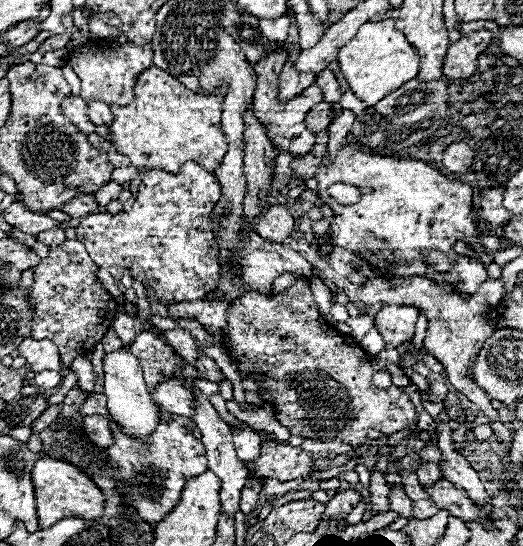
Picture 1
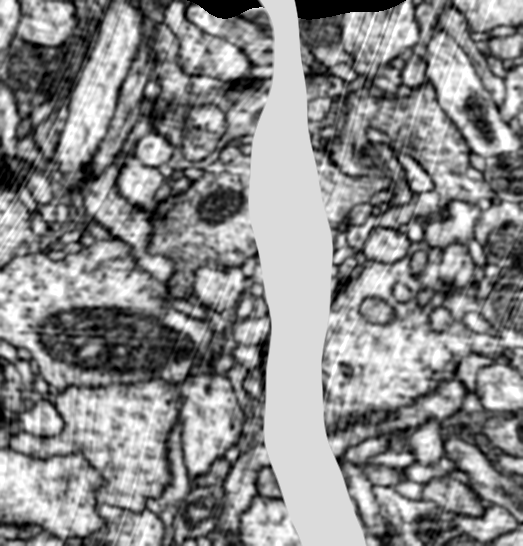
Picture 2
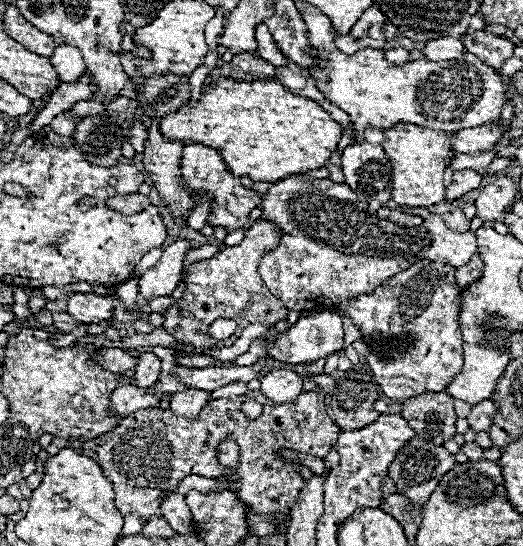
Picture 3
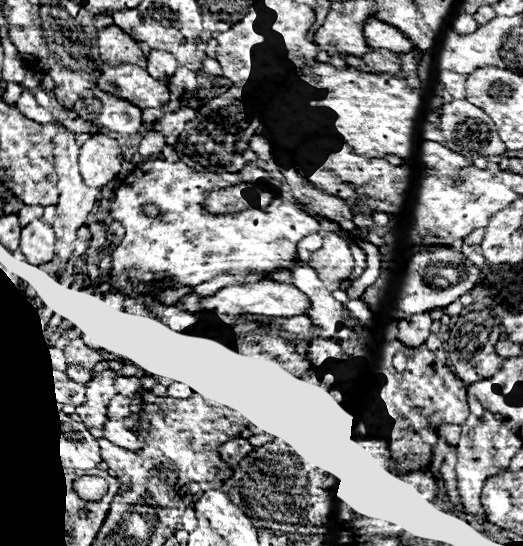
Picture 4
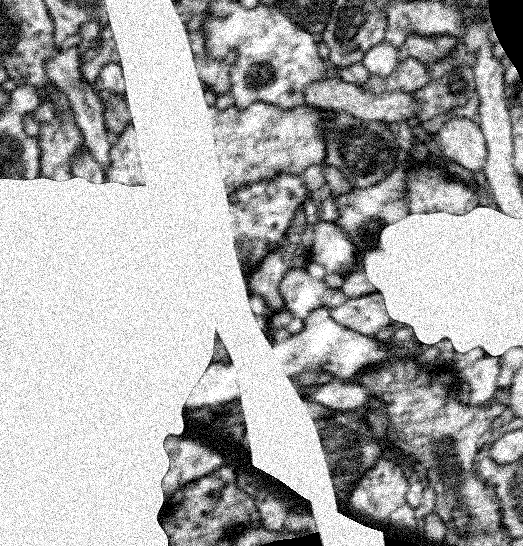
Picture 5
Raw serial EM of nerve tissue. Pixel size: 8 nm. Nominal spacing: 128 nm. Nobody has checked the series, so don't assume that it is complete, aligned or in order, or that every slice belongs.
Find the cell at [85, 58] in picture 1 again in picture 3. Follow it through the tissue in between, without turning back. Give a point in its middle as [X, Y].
[468, 94]

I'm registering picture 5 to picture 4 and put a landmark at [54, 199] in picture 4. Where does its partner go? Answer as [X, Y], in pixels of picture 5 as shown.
[517, 170]

